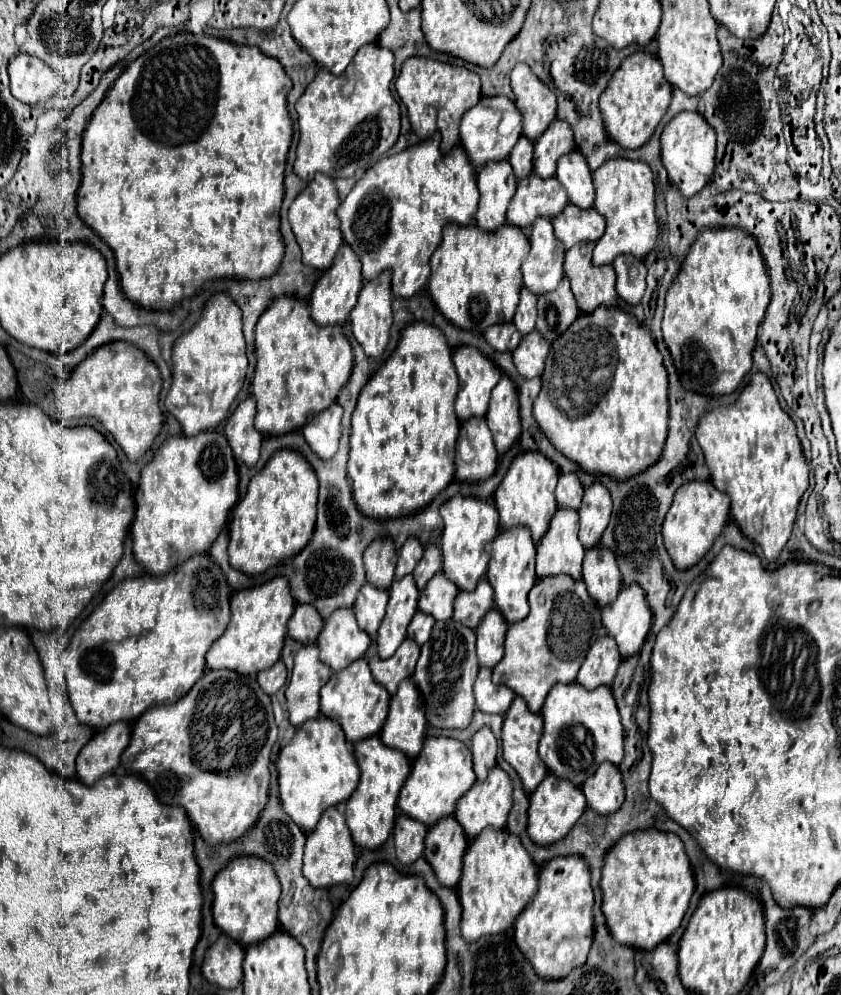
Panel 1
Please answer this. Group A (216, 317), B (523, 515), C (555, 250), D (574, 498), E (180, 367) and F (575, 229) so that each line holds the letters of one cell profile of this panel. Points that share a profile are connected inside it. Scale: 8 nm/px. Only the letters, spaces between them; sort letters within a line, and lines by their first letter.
A E
B
C
D
F

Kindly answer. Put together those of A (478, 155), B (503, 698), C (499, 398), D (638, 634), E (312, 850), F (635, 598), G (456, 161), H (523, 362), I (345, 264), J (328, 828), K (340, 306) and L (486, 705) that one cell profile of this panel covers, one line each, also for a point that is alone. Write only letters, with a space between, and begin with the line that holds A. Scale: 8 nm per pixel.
A
B L
C
D F
E J
G
H
I K

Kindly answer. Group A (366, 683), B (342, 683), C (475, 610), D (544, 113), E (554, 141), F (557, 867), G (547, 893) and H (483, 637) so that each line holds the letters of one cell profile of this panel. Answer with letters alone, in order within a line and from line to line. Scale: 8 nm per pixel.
A B
C
D
E
F G
H

